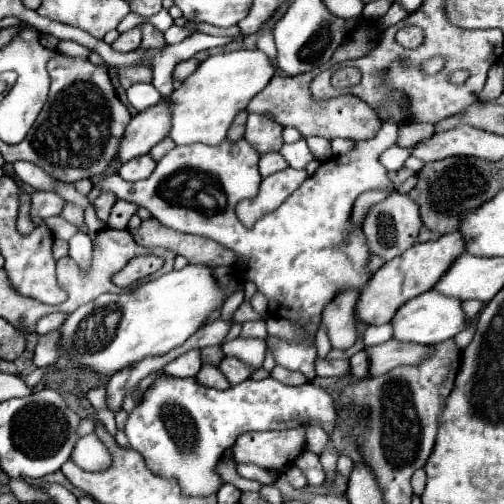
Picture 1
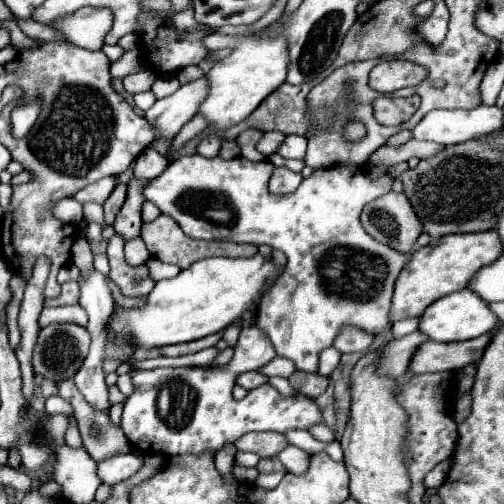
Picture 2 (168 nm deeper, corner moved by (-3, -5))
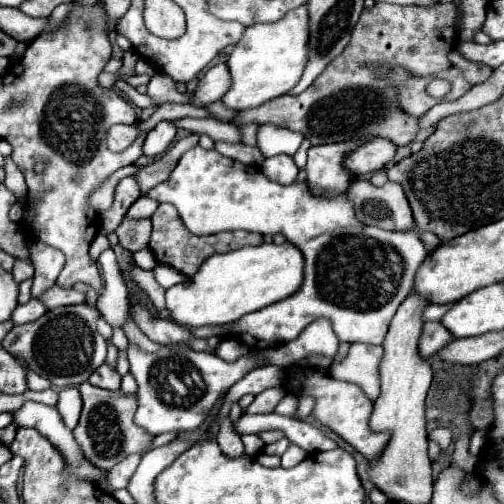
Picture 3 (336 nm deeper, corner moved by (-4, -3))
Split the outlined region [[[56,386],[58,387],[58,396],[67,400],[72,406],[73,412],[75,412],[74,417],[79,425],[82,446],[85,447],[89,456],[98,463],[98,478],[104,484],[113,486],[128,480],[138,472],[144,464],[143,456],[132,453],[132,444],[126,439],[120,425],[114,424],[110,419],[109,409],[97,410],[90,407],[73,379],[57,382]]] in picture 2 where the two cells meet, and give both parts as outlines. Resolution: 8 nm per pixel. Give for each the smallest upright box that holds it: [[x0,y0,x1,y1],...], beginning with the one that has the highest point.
[[56,379,132,462],[98,453,143,486]]

